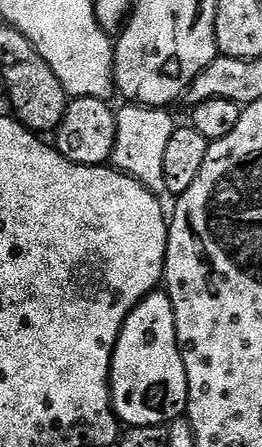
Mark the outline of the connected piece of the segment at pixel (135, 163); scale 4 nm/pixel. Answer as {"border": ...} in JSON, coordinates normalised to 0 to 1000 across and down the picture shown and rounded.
{"border":[[[473,235],[443,248],[443,313],[420,365],[469,391],[527,403],[546,418],[622,438],[634,430],[630,345],[649,306],[664,306],[679,268],[653,246],[618,239]]]}

